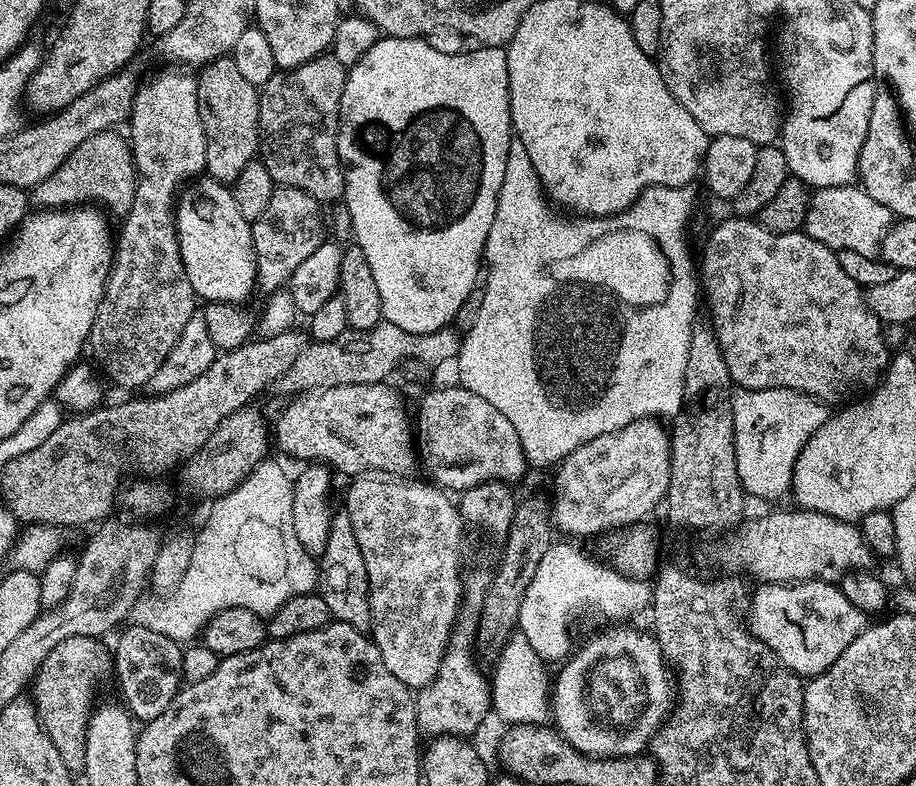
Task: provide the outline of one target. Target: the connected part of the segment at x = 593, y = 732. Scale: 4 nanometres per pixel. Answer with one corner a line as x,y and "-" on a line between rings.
608,626
605,632
590,637
581,648
579,645
559,665
560,673
554,676
550,688
551,723
563,740
587,756
641,755
651,745
656,731
664,725
674,707
674,680
655,635
648,630
639,632
636,628
624,627
628,626

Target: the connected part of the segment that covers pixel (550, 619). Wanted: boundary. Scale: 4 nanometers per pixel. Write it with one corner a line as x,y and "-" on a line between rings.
553,542
541,562
538,563
538,570
534,573
533,581
526,588
522,596
518,631
526,636
530,642
531,649
538,654
542,661
560,662
573,651
572,644
572,623
579,616
584,616
587,612
601,612
608,619
608,622
624,622
627,616
636,616
640,611
645,611
649,607
644,601
644,591
650,587
649,581
644,578
633,578
624,576
611,563
595,560
592,556
587,556
580,548
575,548
575,543
564,542
559,544

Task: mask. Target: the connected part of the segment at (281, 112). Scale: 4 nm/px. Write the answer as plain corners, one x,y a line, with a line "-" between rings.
325,54
287,71
278,70
259,89
260,93
260,147
259,159
263,160
270,178
278,186
297,188
310,194
315,200
339,201
344,194
344,167
338,154
338,130
340,129
340,103
346,86
348,69
330,54

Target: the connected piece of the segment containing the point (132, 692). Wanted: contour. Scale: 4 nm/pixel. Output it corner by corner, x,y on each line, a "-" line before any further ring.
141,624
125,627
116,638
114,680
120,683
119,699
123,707
128,709
136,722
158,718
158,714
162,714
162,710
170,706
170,702
182,687
180,675
184,648
177,641
166,638
166,634
158,634

